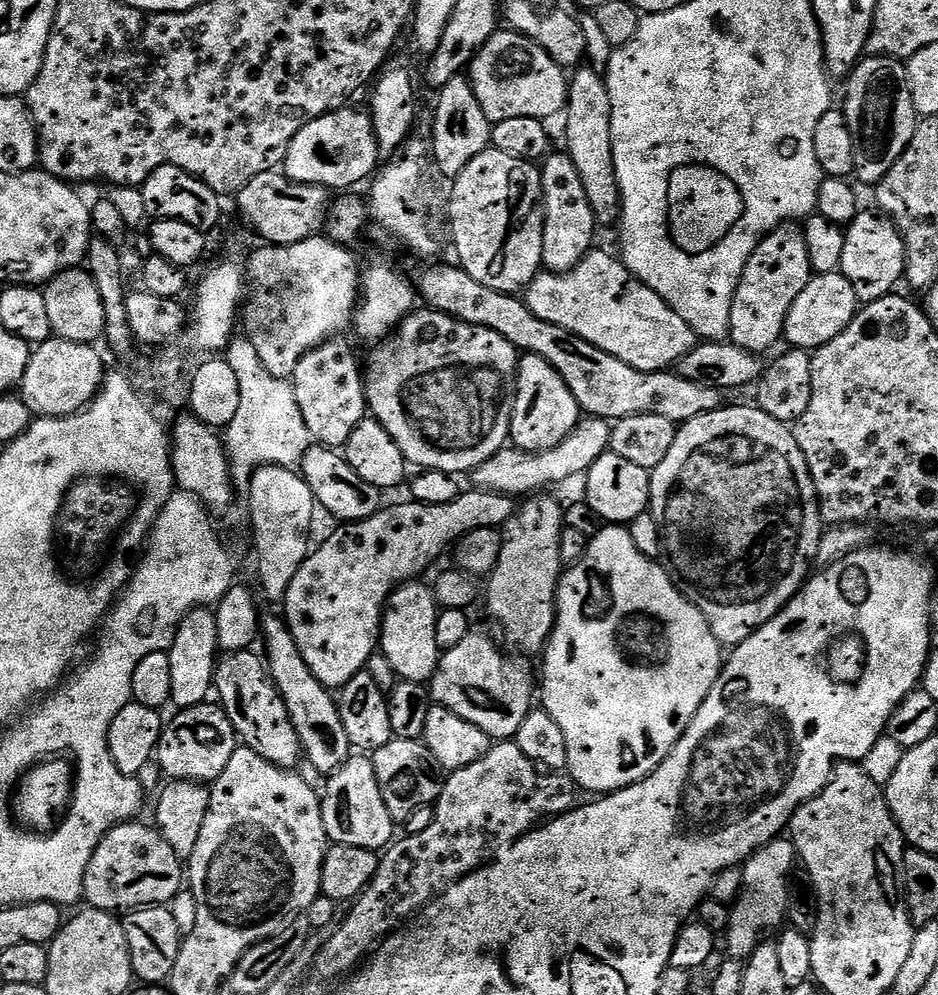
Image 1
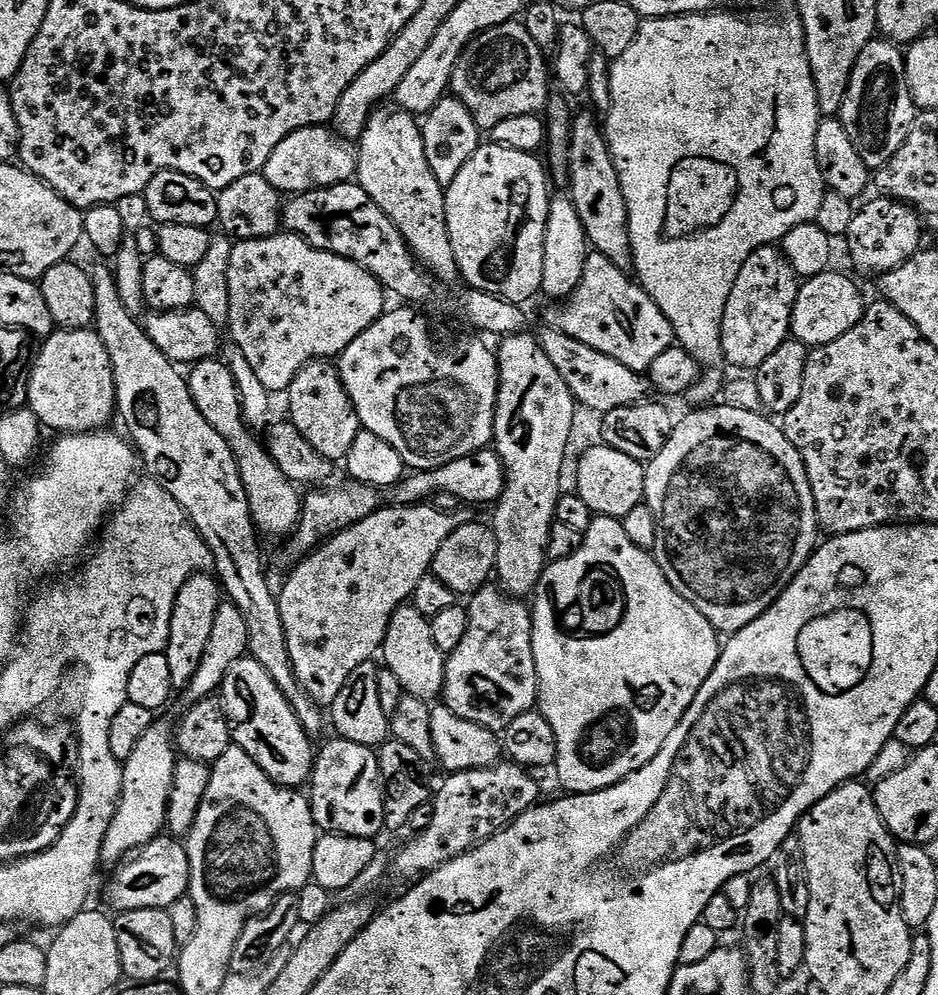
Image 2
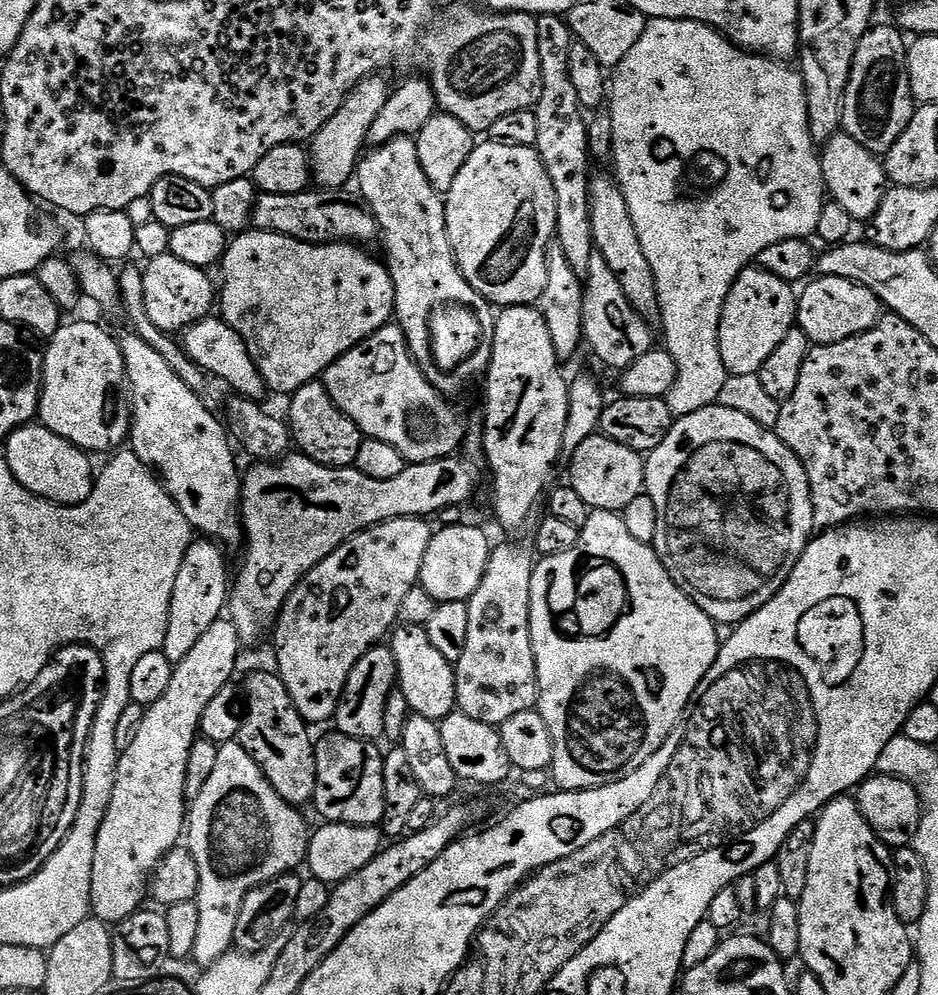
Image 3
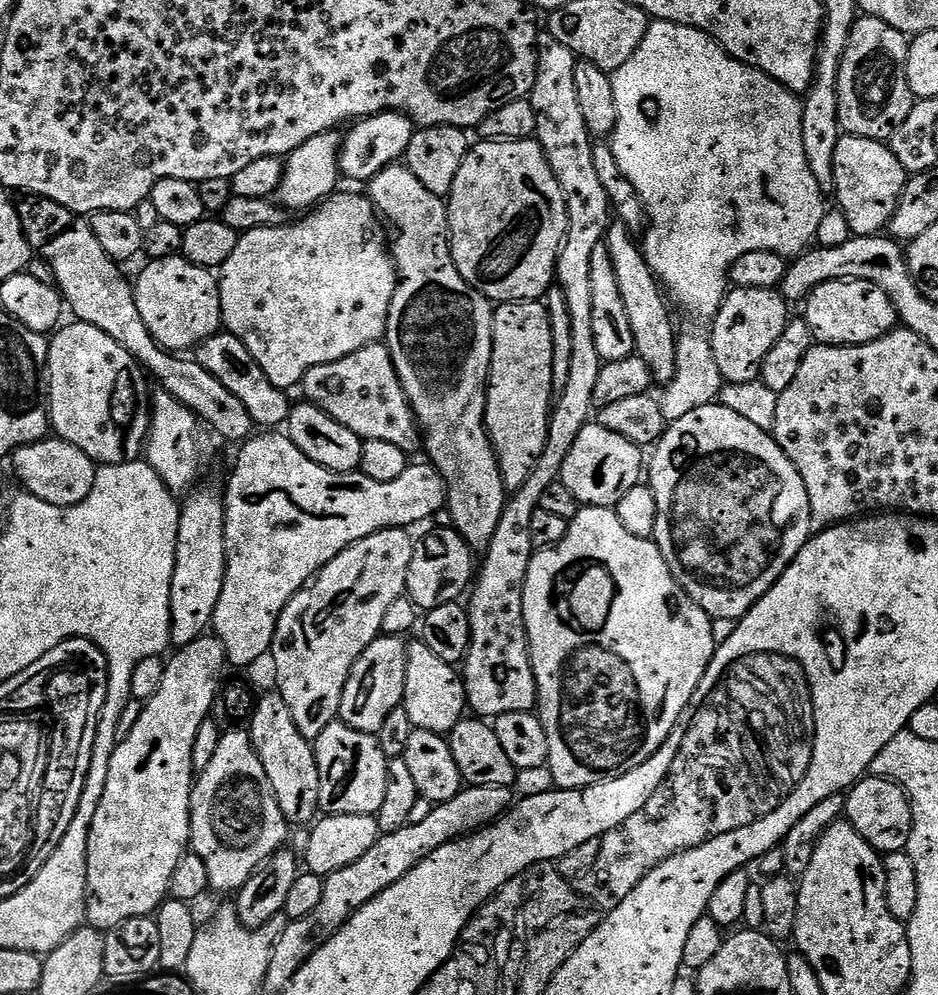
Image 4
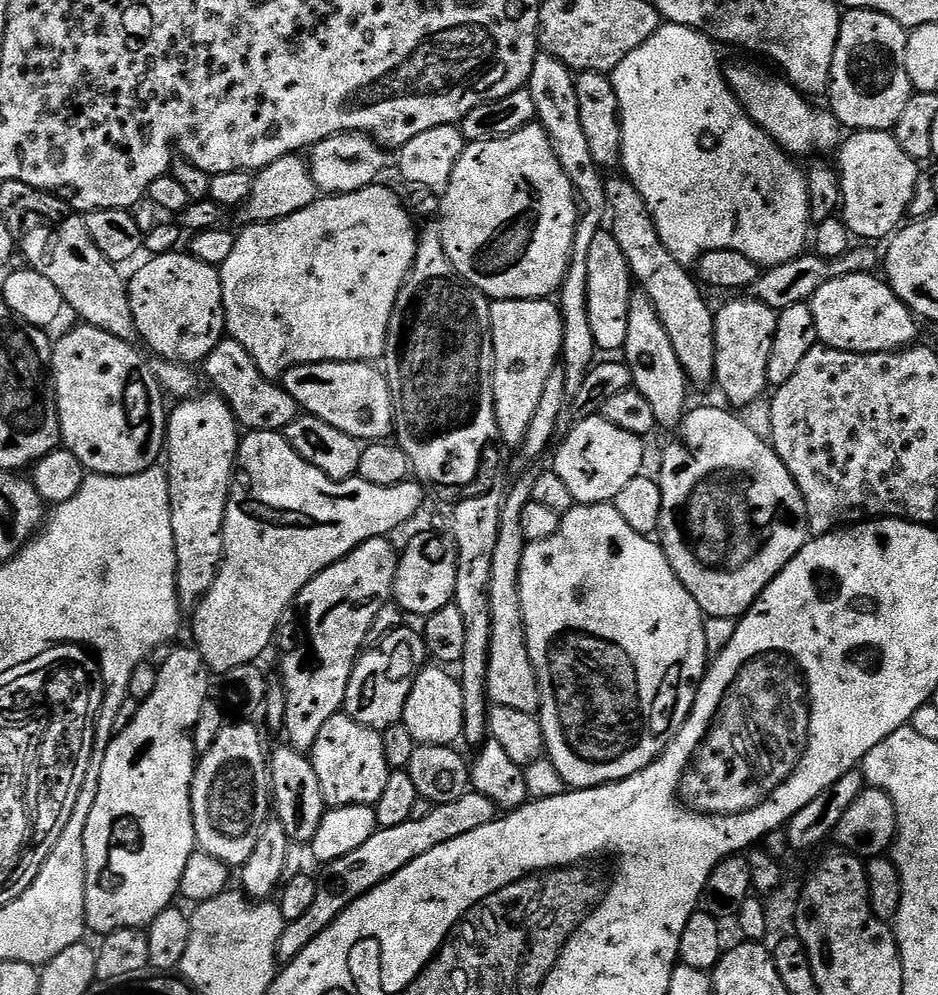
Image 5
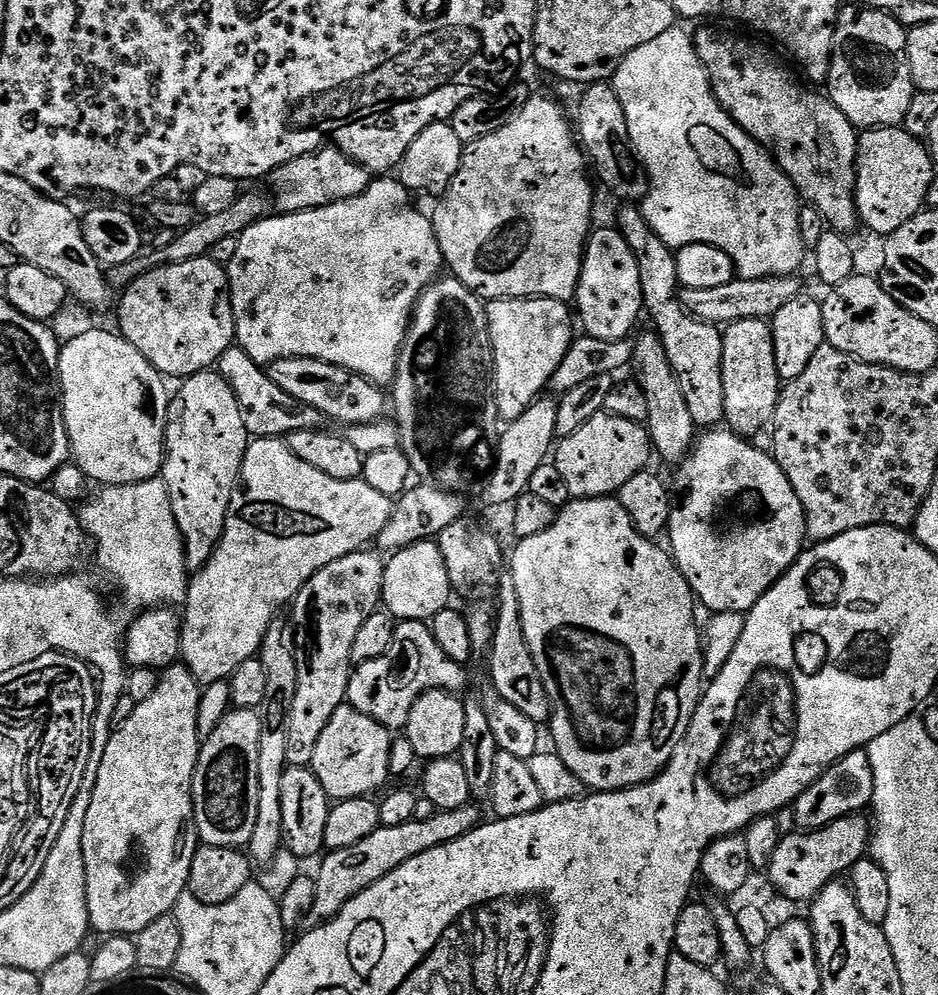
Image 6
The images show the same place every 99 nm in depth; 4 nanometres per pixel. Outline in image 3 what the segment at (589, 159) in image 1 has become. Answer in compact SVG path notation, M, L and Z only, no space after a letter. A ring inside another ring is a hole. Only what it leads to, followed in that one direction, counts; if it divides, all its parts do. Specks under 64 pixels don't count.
M593 175L588 181L588 217L595 251L606 258L606 266L610 266L614 278L618 278L622 294L626 294L630 306L634 306L638 315L649 322L659 321L660 303L654 270L650 270L650 262L646 262L646 254L642 254L642 242L638 242L638 230L634 230L634 222L619 183L611 175L608 176Z

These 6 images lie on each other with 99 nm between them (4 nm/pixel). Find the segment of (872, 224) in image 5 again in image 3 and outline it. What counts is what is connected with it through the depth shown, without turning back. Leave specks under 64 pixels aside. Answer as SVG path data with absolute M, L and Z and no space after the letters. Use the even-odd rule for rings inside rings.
M837 134L831 136L823 145L820 165L824 175L824 187L834 203L842 206L842 210L846 210L846 214L850 214L853 221L871 220L878 206L882 206L882 198L889 187L881 157L866 150L866 146L854 142L854 138L847 134Z

